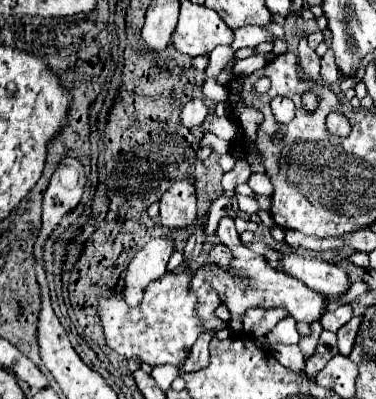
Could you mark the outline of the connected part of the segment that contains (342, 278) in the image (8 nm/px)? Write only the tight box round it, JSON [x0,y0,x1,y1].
[276,251,350,295]

